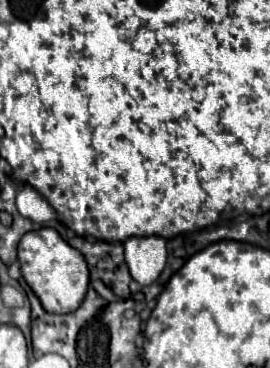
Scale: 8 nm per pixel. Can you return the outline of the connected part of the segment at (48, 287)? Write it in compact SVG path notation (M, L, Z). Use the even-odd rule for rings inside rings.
M41 227L25 233L19 241L19 263L27 285L39 297L43 309L49 313L71 313L81 305L89 287L89 267L83 255L67 245L55 229Z

